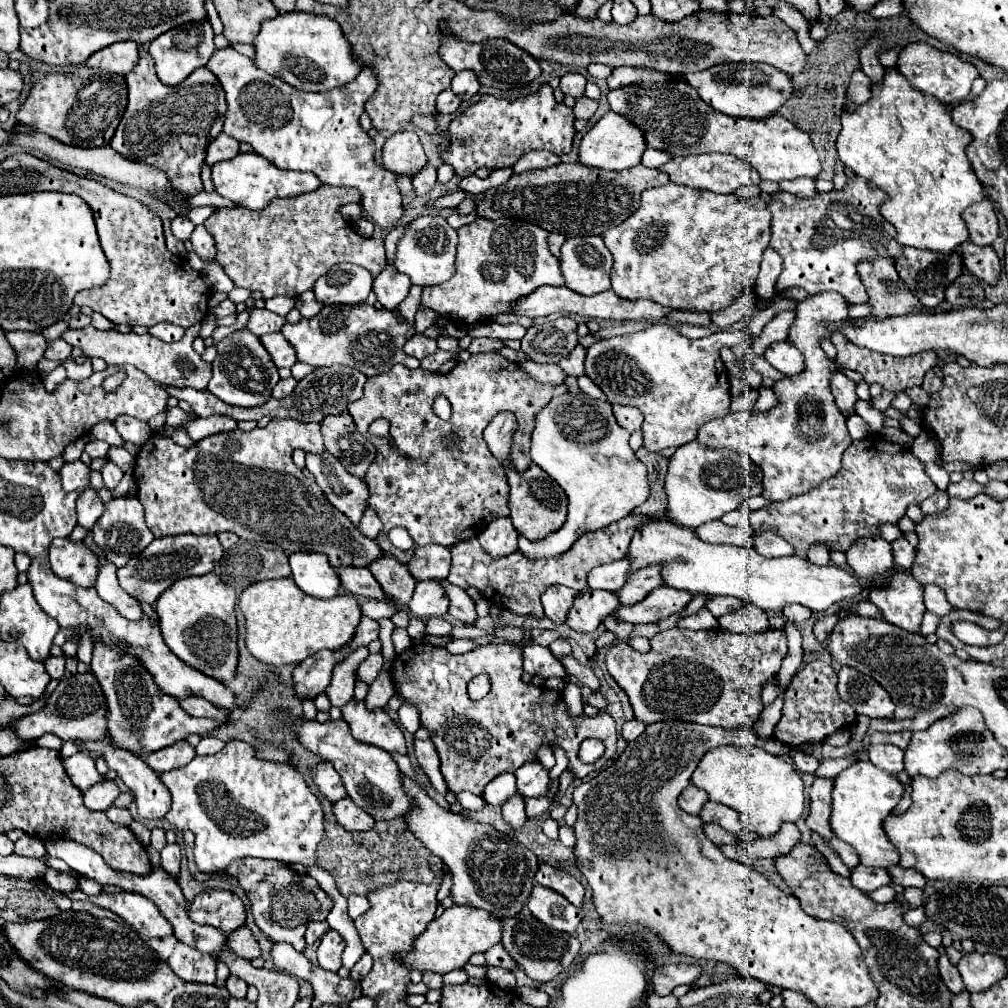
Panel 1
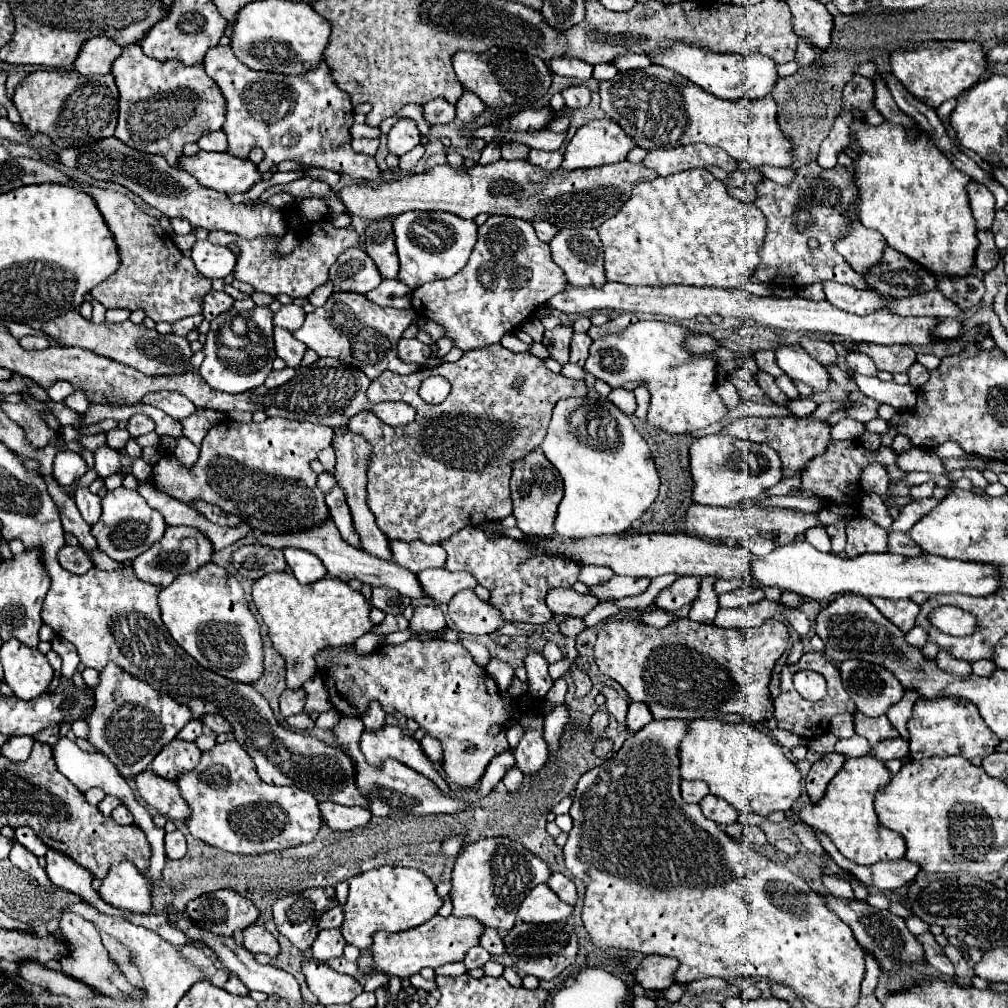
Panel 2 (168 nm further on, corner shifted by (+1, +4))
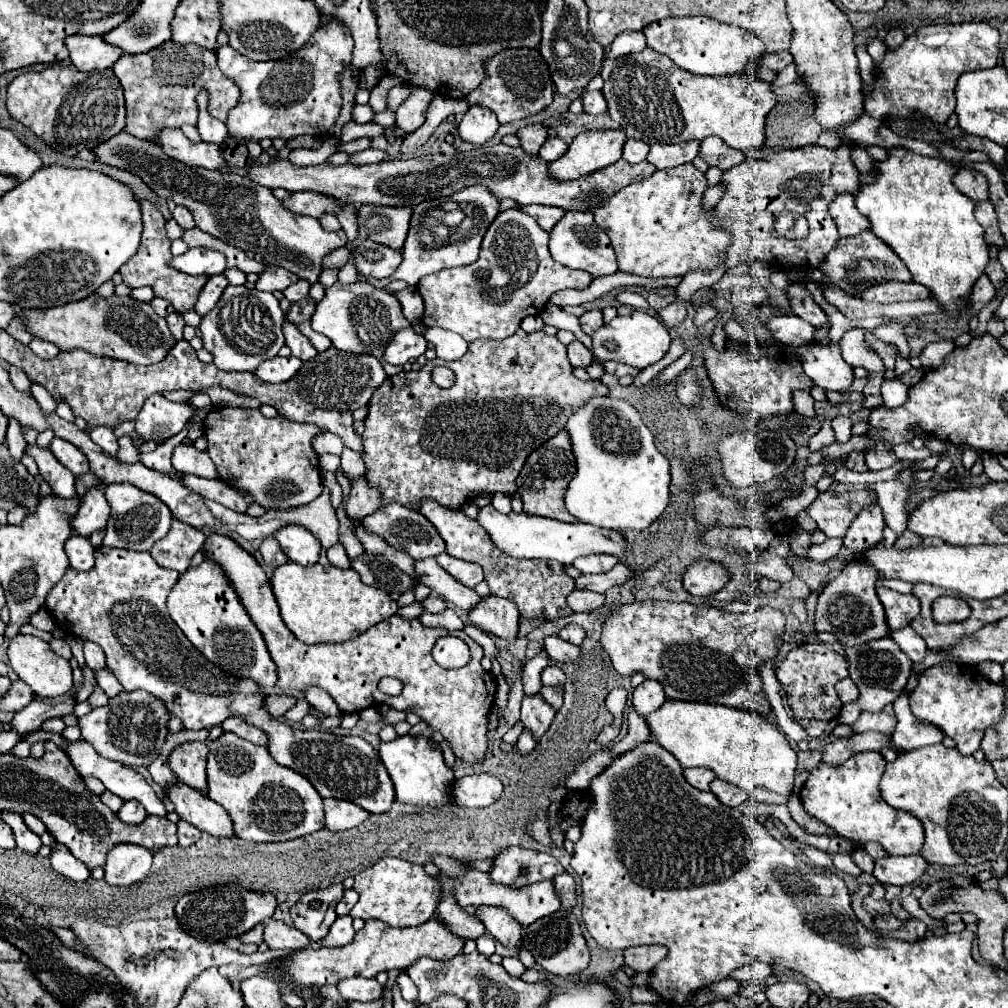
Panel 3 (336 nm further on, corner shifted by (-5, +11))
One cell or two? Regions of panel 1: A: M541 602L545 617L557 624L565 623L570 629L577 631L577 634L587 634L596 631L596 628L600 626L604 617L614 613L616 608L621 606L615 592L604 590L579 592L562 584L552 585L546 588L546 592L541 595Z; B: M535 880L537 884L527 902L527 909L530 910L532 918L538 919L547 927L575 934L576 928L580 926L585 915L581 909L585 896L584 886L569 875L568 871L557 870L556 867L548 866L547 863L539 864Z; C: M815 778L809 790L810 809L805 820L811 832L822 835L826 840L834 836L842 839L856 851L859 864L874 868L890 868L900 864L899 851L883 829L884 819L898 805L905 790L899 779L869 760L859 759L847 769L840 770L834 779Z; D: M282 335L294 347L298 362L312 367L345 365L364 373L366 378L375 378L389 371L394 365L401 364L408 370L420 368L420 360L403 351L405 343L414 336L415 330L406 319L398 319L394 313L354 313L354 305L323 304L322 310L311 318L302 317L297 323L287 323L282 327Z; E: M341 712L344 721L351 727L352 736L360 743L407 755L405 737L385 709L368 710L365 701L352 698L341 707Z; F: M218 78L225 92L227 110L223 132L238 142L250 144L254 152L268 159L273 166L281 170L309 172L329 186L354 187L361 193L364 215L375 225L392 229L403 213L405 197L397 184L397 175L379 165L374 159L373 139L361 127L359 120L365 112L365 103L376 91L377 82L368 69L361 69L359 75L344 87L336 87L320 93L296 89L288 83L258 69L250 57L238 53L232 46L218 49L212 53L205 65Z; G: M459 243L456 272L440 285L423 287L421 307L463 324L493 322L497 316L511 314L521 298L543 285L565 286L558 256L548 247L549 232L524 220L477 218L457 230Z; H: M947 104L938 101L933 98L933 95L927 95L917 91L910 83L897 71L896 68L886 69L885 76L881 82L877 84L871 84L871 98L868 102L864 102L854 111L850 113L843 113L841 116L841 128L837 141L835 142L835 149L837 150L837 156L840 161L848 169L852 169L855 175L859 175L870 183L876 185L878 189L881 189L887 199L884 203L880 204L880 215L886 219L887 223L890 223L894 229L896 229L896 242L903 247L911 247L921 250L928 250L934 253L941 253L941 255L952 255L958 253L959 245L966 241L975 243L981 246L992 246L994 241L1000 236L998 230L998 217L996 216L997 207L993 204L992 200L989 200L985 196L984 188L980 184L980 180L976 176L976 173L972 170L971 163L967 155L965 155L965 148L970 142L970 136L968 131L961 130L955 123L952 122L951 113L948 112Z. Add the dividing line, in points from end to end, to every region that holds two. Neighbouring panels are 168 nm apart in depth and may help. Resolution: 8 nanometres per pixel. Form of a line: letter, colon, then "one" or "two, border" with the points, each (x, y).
A: two, border (581, 592), (565, 616), (565, 622)
B: two, border (537, 884), (542, 884), (559, 892), (580, 908)
C: two, border (833, 779), (830, 791), (831, 805), (828, 825), (834, 835)
D: one
E: one
F: one
G: one
H: two, border (986, 197), (970, 204), (961, 213), (969, 239)

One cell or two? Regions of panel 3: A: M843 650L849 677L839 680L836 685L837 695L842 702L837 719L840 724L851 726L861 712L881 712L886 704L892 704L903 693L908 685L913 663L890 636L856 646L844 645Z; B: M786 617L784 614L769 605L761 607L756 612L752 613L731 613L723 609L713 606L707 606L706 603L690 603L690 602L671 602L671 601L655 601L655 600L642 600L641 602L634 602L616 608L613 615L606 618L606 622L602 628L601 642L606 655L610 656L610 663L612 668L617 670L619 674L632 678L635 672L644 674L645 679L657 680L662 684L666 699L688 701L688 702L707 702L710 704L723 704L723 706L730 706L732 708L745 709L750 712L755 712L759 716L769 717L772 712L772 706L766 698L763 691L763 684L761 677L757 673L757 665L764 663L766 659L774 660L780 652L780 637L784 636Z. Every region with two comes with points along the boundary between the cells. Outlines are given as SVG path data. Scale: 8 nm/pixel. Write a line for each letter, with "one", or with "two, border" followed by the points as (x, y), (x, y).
A: two, border (849, 677), (857, 686), (858, 695), (854, 700), (842, 705)
B: one

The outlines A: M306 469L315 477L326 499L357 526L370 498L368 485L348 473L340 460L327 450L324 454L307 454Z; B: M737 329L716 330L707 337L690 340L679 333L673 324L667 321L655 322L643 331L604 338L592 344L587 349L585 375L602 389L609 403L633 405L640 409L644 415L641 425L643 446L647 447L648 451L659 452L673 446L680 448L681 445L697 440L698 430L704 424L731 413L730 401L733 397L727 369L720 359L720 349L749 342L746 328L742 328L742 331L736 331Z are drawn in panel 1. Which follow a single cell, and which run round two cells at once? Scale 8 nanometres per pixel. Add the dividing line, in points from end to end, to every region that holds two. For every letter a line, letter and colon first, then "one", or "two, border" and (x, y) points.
A: one
B: one

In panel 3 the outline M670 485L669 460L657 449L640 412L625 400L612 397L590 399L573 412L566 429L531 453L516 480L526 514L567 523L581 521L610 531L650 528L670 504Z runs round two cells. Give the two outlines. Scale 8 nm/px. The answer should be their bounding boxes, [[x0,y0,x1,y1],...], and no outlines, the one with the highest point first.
[[564,397,671,531],[516,429,578,523]]

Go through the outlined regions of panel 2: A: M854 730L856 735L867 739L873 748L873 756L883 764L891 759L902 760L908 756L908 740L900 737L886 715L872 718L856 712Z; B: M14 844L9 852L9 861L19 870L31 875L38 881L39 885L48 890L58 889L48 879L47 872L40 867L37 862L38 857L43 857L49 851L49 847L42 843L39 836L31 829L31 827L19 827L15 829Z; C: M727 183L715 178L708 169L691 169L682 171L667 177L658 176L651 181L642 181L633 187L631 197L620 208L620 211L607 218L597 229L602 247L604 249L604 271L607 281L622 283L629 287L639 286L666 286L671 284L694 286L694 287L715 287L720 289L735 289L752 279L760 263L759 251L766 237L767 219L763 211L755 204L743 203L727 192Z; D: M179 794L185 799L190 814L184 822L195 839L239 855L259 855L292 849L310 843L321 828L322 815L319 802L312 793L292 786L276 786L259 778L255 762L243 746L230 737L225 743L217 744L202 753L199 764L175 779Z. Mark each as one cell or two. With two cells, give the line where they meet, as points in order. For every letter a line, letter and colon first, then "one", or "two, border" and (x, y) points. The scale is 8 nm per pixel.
A: two, border (899, 736), (883, 739), (872, 746)
B: two, border (15, 842), (18, 842), (37, 857)
C: one
D: one

